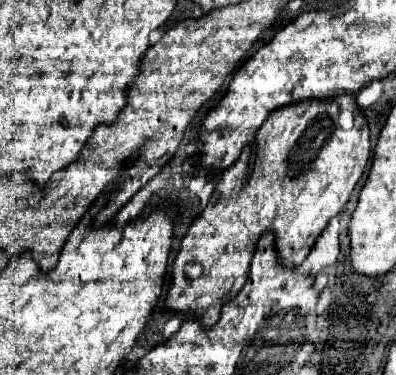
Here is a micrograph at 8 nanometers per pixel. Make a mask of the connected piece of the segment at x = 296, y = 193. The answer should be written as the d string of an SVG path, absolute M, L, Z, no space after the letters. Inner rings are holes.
M340 94L330 100L302 100L298 104L276 108L262 124L262 128L256 132L256 142L250 148L246 148L246 152L248 154L244 154L230 168L224 170L208 206L202 210L202 214L198 214L192 220L182 240L180 252L174 260L172 286L168 290L166 306L176 312L196 314L206 328L218 322L224 302L236 298L236 294L242 290L248 278L256 242L262 232L272 230L276 234L276 248L284 266L296 268L302 264L302 260L308 256L310 248L318 238L318 230L322 232L330 218L340 214L354 186L358 184L370 158L370 130L362 108L356 104L354 94ZM344 108L354 114L354 126L350 130L344 130L338 122L340 110ZM250 152L256 152L254 166L250 166L248 162ZM190 264L200 264L202 274L190 276Z

